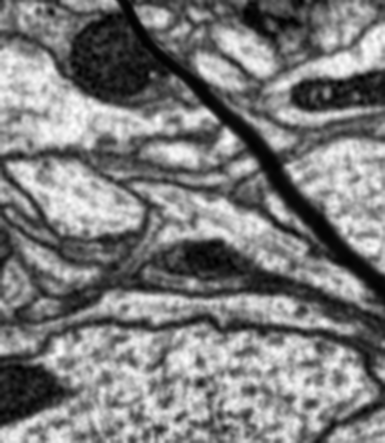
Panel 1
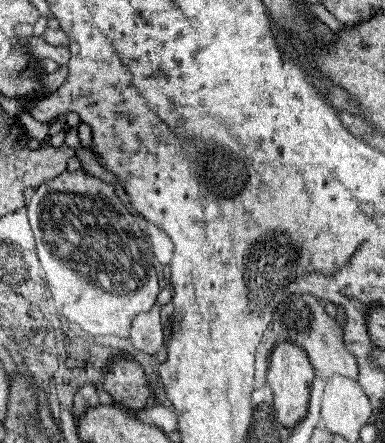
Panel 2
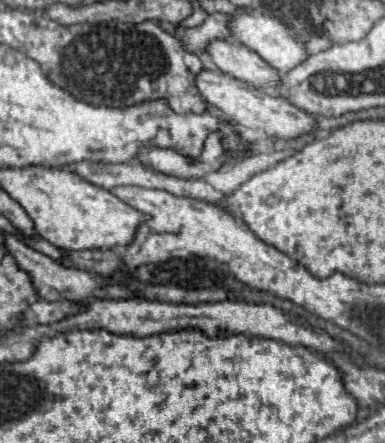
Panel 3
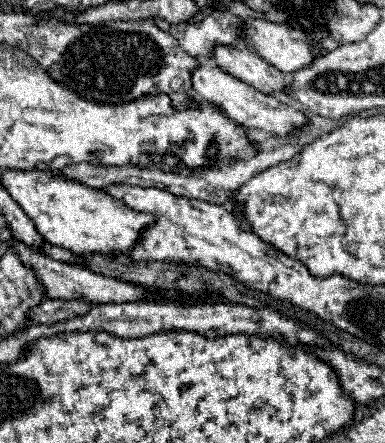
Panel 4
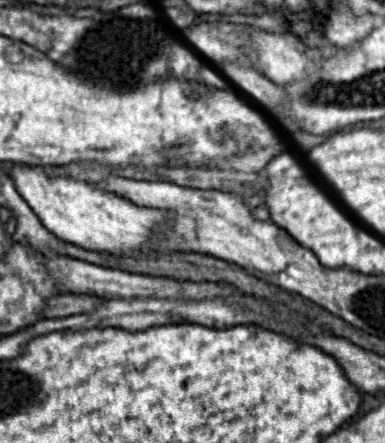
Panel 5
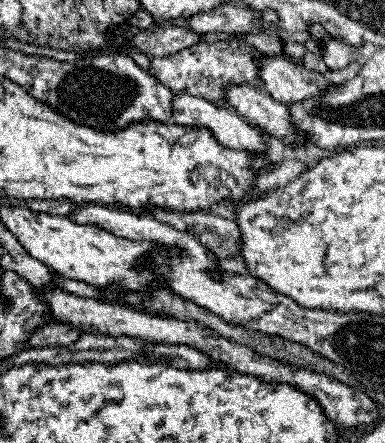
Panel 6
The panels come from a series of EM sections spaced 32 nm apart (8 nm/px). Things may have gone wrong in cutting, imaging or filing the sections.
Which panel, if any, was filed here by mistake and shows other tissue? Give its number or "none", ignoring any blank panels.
2

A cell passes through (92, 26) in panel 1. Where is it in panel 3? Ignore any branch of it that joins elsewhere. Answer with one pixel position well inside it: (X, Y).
(108, 65)

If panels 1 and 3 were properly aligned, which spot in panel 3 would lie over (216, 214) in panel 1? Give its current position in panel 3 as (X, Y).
(201, 226)

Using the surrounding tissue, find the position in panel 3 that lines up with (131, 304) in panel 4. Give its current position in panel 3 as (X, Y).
(131, 304)

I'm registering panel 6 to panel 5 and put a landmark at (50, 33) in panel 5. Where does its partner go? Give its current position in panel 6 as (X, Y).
(31, 71)

